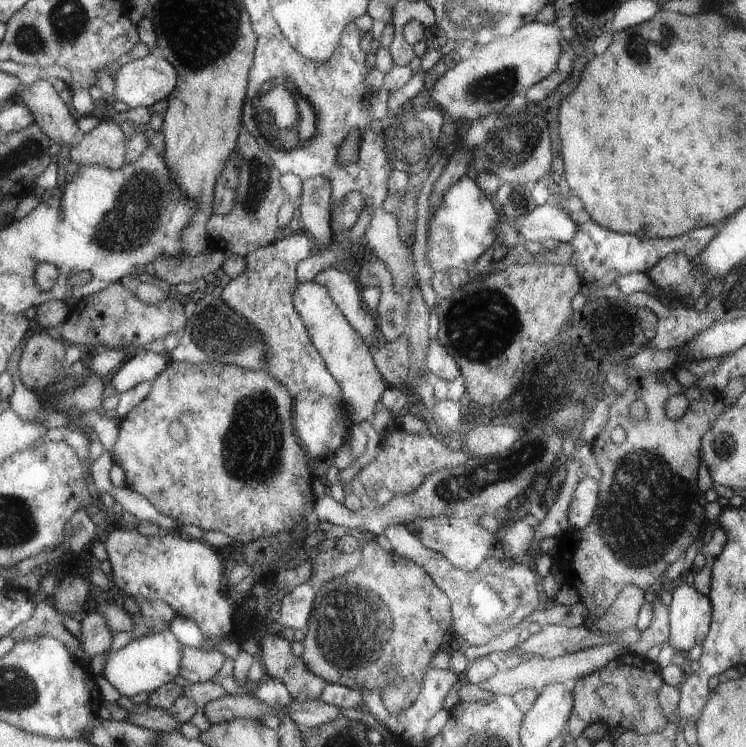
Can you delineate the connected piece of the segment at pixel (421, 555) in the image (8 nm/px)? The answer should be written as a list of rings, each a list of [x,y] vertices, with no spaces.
[[[387,525],[382,535],[389,540],[393,552],[415,562],[447,596],[453,618],[450,633],[458,635],[467,645],[484,645],[488,640],[521,624],[523,618],[538,608],[539,592],[535,587],[535,571],[517,559],[504,557],[497,543],[475,570],[467,572],[451,568],[447,560],[443,560],[443,555],[425,548],[419,537],[403,525]]]

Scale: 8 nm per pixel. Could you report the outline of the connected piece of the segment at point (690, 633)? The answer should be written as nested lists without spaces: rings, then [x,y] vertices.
[[[681,583],[672,592],[668,610],[668,639],[666,642],[677,652],[687,652],[695,644],[699,646],[707,634],[710,625],[711,605],[707,595],[702,595],[693,585]]]

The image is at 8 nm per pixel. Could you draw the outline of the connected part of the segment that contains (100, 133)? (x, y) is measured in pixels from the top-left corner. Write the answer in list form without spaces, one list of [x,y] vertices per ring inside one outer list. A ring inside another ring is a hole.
[[[115,120],[103,121],[85,134],[80,143],[70,150],[69,160],[83,167],[103,165],[107,168],[120,169],[126,163],[127,139],[125,132],[121,130],[121,125]]]

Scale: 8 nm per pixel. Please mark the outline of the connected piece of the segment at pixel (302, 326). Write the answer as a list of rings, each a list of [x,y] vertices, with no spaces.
[[[299,232],[249,253],[245,256],[245,270],[224,286],[221,297],[258,329],[266,341],[266,348],[269,349],[266,370],[272,377],[283,383],[295,396],[302,391],[309,391],[334,400],[340,416],[337,426],[341,432],[340,441],[346,441],[349,438],[349,425],[342,425],[342,419],[345,418],[341,405],[342,388],[312,343],[303,317],[294,305],[294,292],[300,283],[298,264],[316,249],[311,237],[305,232]]]

